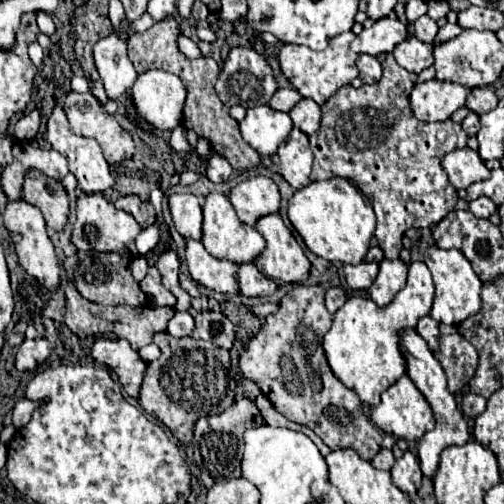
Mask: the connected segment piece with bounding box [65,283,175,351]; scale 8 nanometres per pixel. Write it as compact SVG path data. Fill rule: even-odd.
M73 283L67 285L65 289L65 297L67 297L67 305L65 305L65 323L67 327L77 335L77 337L87 337L87 335L97 335L97 333L115 333L119 339L127 339L131 343L131 347L137 351L143 345L153 343L153 335L159 331L167 329L167 321L175 315L173 307L143 307L143 311L133 309L129 305L119 305L119 307L105 307L93 301L87 301L79 295L79 291L73 287Z

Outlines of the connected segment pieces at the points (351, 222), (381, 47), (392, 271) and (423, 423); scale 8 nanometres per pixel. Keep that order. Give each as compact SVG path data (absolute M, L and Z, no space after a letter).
M343 177L327 181L313 181L311 185L295 191L287 207L289 221L303 237L305 245L327 261L341 261L357 265L369 251L369 241L375 233L375 213L369 199Z
M383 17L375 21L373 27L363 29L355 41L351 43L351 49L359 55L379 55L379 53L389 53L395 49L397 43L401 43L407 35L407 27L399 19Z
M383 259L379 263L379 275L369 289L369 297L377 305L385 305L393 295L405 287L407 281L407 263L403 259Z
M403 375L397 383L393 383L381 395L381 403L377 407L373 407L373 411L371 411L371 421L387 435L395 435L405 441L417 441L435 427L435 417L433 417L433 411L429 407L427 399L419 393L419 389L413 385L413 381L407 375Z

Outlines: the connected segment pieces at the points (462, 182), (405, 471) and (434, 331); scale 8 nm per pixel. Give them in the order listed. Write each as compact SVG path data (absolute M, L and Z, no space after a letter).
M469 147L447 153L443 157L441 165L443 165L445 173L449 175L451 185L457 189L467 189L471 183L489 179L489 169L481 161L479 153Z
M405 451L403 457L395 461L395 465L391 469L391 475L393 475L393 483L403 493L415 493L421 485L421 479L423 479L417 455L411 453L411 451Z
M421 317L417 323L417 333L425 339L433 353L439 351L439 323L433 317Z

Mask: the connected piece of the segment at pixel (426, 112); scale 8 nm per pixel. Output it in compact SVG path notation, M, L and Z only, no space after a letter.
M445 81L419 83L411 91L411 111L421 123L447 121L457 109L465 105L469 95L467 87Z

